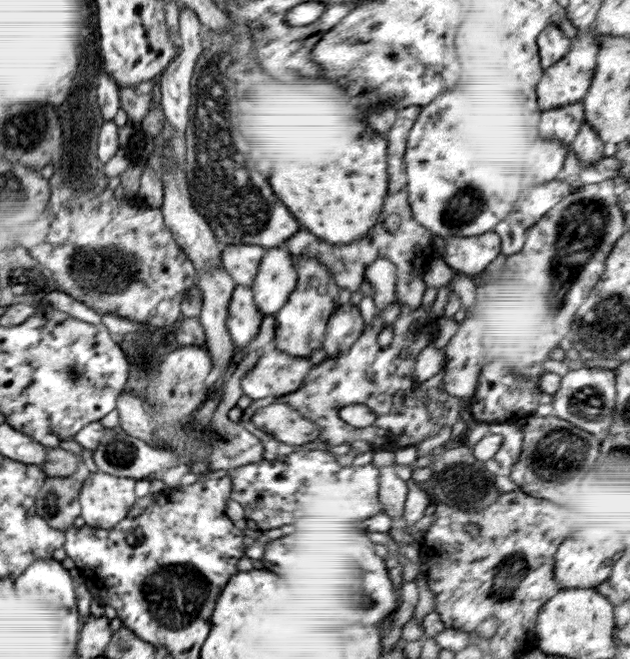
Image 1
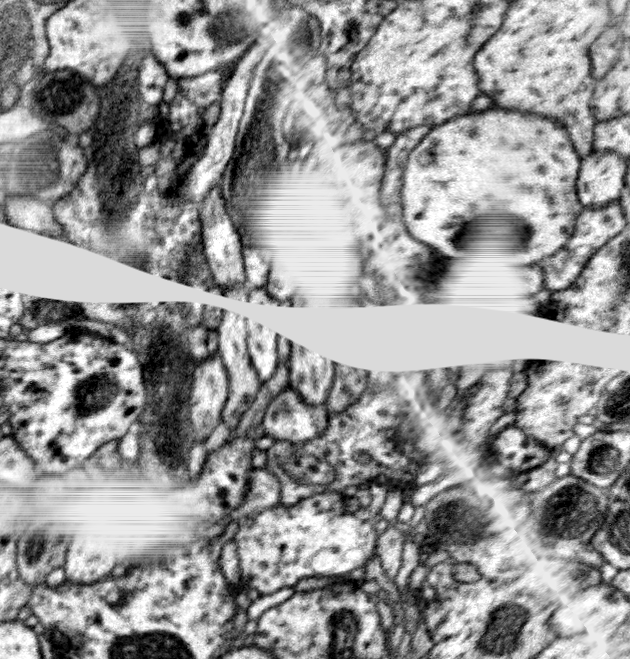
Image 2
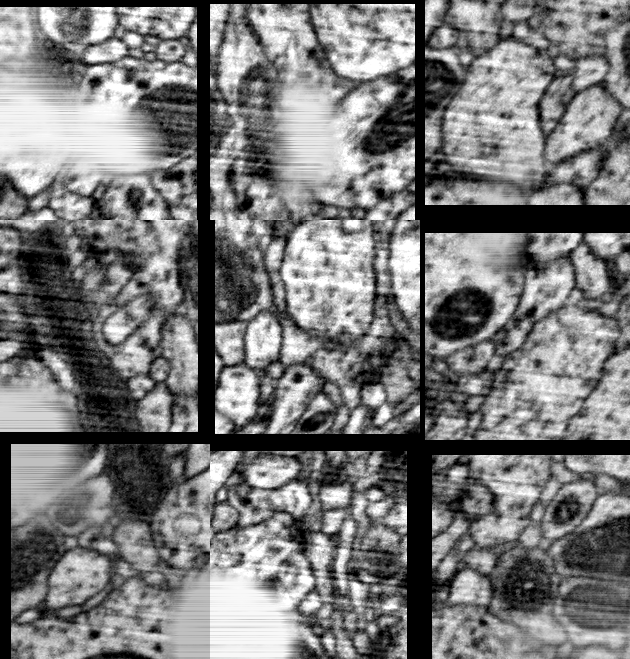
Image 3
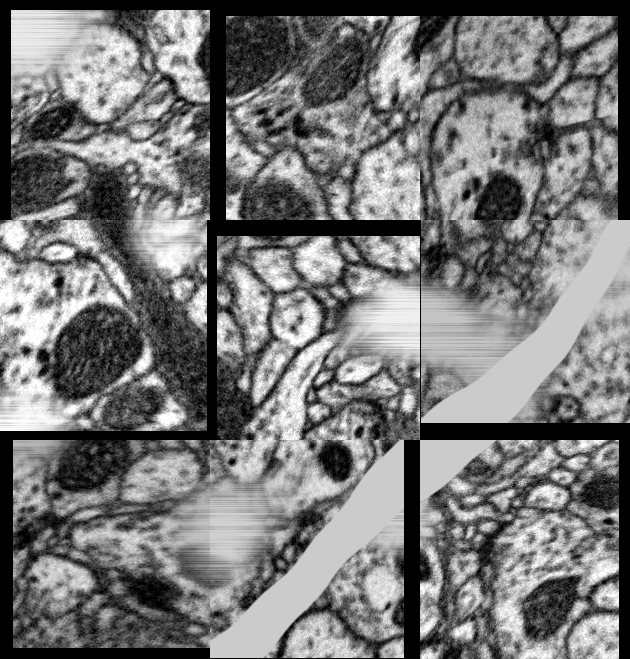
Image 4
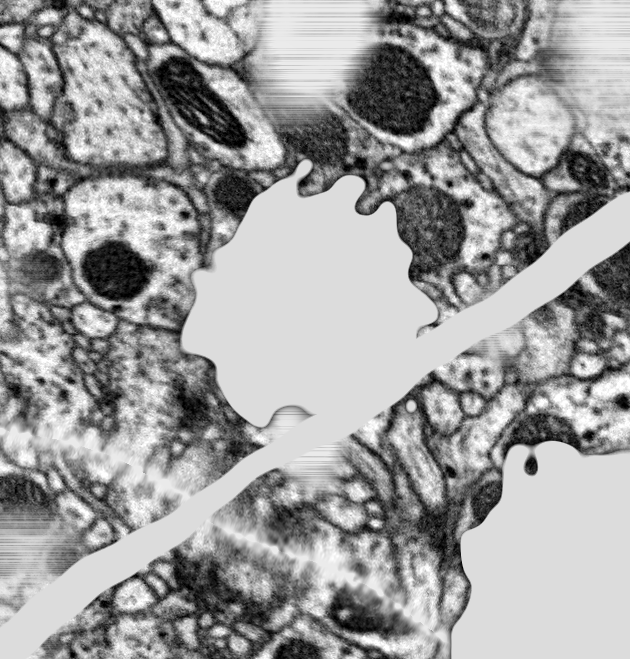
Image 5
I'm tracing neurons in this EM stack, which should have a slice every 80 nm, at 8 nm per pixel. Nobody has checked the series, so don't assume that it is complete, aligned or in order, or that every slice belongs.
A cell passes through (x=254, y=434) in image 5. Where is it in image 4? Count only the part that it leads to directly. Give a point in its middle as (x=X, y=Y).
(x=355, y=370)

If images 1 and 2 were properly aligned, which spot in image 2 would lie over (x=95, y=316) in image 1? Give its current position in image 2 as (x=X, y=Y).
(x=118, y=336)

